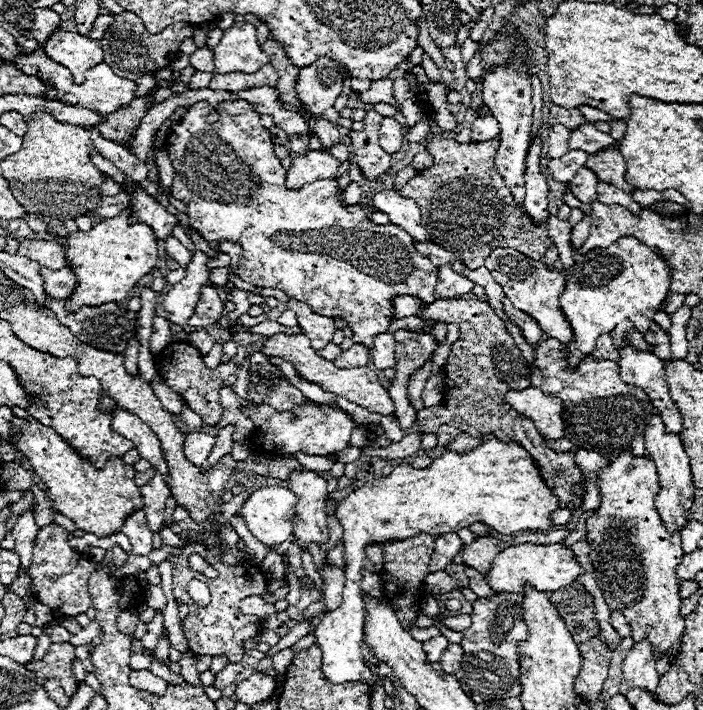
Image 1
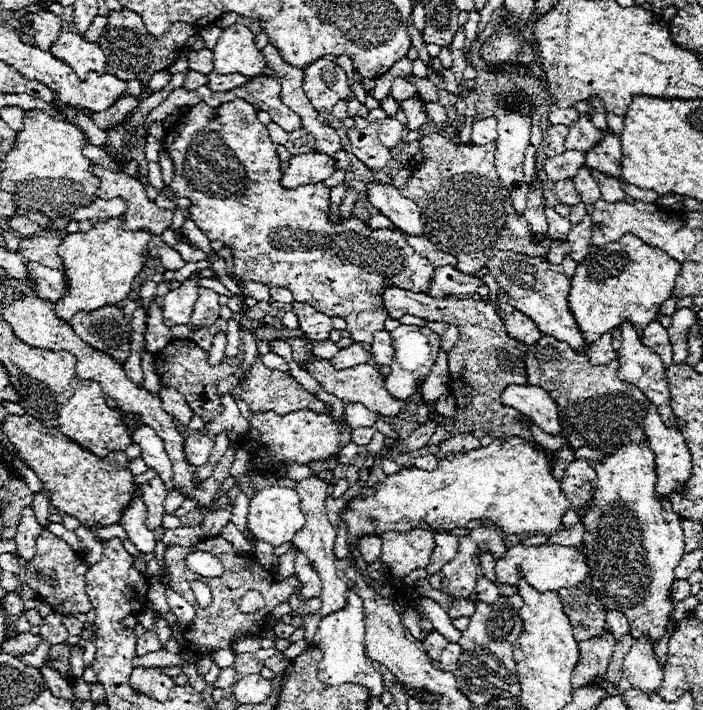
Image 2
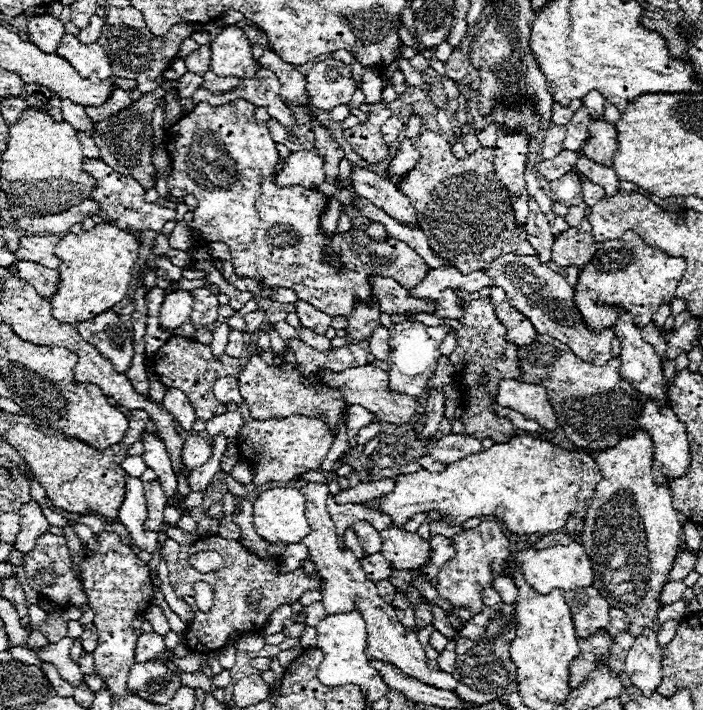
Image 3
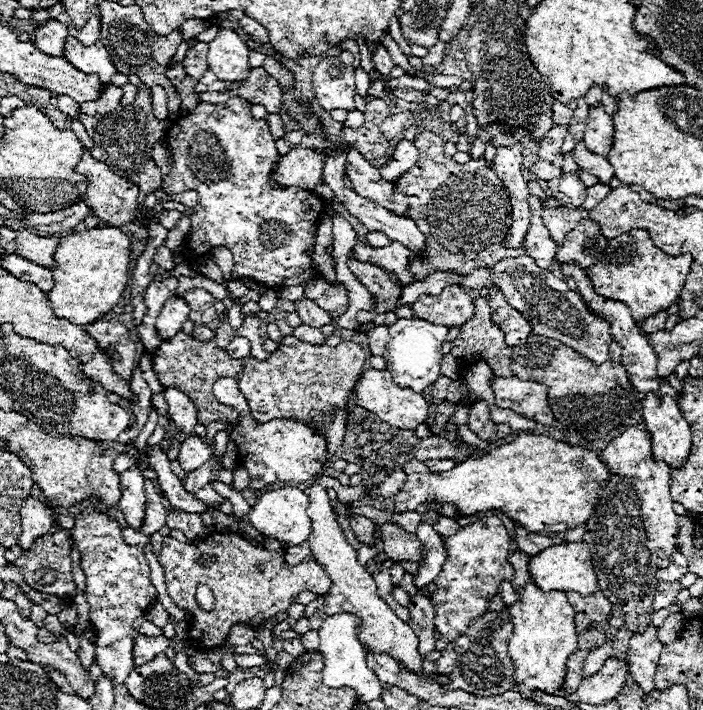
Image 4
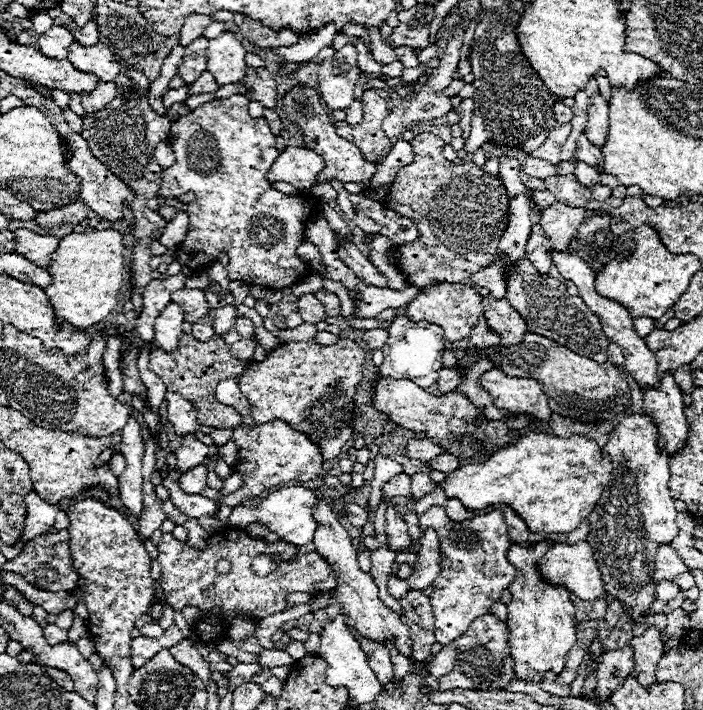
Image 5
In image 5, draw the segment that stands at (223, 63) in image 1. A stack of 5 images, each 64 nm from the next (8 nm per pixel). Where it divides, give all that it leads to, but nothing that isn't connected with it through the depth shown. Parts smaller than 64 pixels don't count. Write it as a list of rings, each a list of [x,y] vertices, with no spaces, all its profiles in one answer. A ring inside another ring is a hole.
[[[224,30],[218,38],[210,40],[208,46],[208,70],[214,74],[216,82],[220,86],[240,82],[246,76],[246,48],[240,44],[240,40]]]

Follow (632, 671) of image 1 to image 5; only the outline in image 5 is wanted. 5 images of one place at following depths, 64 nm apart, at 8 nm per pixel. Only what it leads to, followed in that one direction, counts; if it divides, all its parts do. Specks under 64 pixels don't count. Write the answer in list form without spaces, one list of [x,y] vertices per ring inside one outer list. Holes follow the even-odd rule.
[[[650,626],[642,636],[634,636],[630,646],[634,652],[634,676],[644,688],[650,688],[656,684],[656,666],[664,654],[664,642],[660,640],[658,628]]]

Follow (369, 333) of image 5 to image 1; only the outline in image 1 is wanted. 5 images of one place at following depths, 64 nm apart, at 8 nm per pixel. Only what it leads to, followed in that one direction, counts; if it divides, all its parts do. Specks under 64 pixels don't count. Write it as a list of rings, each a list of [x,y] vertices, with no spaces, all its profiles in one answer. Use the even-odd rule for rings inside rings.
[[[378,334],[370,350],[370,360],[378,370],[396,366],[396,340],[392,334]]]

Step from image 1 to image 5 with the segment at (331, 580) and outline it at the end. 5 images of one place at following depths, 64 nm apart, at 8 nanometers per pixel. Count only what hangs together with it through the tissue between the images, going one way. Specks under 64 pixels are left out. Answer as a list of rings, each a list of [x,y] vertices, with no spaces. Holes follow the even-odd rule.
[[[316,488],[316,504],[314,504],[314,512],[312,516],[316,518],[316,524],[318,524],[318,530],[314,532],[314,546],[316,546],[316,552],[332,566],[336,578],[338,578],[338,586],[334,588],[334,594],[332,594],[332,600],[330,604],[324,608],[326,614],[330,618],[334,618],[336,614],[340,614],[340,610],[346,612],[346,616],[350,618],[352,626],[358,630],[358,634],[374,640],[374,642],[380,642],[386,646],[386,642],[390,638],[394,638],[396,642],[396,648],[402,652],[402,656],[406,656],[410,662],[412,660],[412,646],[410,646],[410,628],[398,618],[396,612],[392,612],[380,598],[378,598],[378,586],[374,584],[372,576],[368,572],[362,572],[358,568],[358,562],[356,562],[356,550],[350,542],[350,536],[346,532],[346,528],[340,524],[338,516],[332,512],[332,508],[328,506],[328,500],[322,496],[322,490]]]

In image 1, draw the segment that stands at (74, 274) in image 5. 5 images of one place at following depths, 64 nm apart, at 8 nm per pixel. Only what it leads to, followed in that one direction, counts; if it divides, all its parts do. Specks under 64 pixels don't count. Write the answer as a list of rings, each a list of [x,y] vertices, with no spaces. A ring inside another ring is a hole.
[[[126,208],[118,216],[94,224],[88,232],[72,232],[66,236],[66,260],[78,278],[76,292],[68,298],[68,310],[122,302],[128,298],[138,280],[156,268],[160,252],[154,232],[146,224],[128,224],[130,216],[132,212]]]

